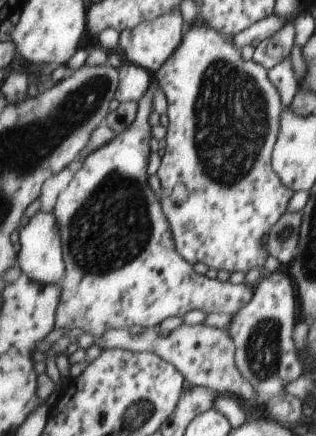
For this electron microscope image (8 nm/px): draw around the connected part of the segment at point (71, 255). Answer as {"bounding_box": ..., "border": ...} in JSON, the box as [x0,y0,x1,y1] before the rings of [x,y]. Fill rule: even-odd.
{"bounding_box":[52,78,253,339],"border":[[[157,78],[150,81],[148,93],[140,99],[138,115],[134,125],[124,133],[83,159],[82,167],[74,179],[61,191],[52,209],[61,226],[66,264],[62,287],[62,303],[57,311],[58,329],[84,329],[97,339],[109,329],[126,329],[140,325],[148,330],[168,317],[184,317],[189,311],[234,314],[253,297],[251,286],[233,284],[229,279],[218,281],[206,275],[198,275],[194,264],[186,261],[178,251],[173,229],[166,217],[161,199],[156,197],[148,183],[148,161],[150,161],[150,113],[152,97],[160,88]]]}

